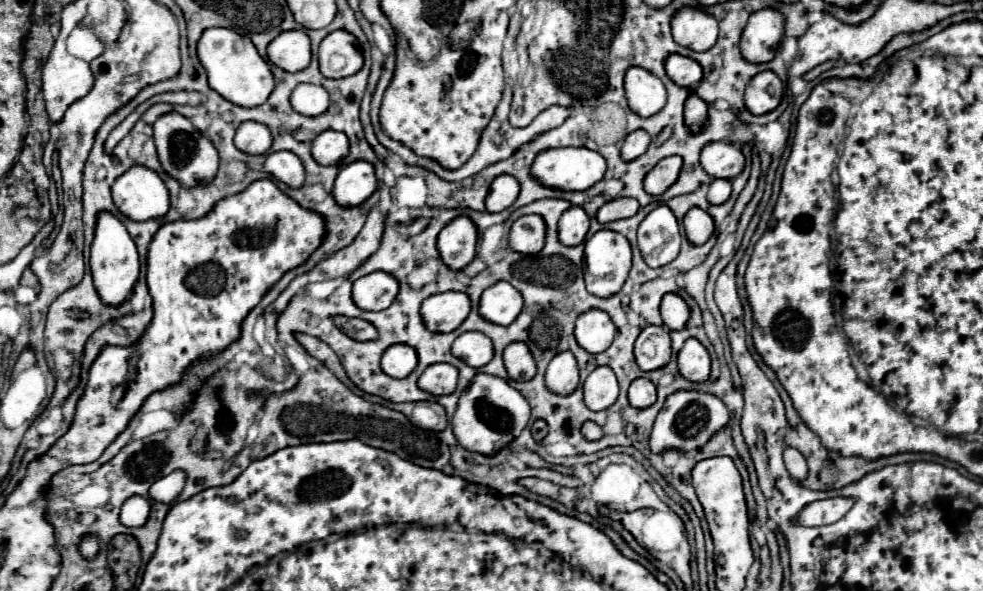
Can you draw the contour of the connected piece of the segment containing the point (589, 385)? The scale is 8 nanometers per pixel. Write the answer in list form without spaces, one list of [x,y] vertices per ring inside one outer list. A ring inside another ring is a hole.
[[[597,366],[583,384],[585,404],[589,410],[605,410],[615,404],[619,396],[619,386],[615,372],[609,366]]]

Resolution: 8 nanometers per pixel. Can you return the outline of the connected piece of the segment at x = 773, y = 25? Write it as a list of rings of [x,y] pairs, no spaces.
[[[763,8],[749,16],[741,34],[741,54],[749,62],[769,62],[783,38],[783,14]]]

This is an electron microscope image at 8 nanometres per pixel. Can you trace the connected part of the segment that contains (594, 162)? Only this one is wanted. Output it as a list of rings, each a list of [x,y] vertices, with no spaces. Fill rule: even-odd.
[[[549,148],[539,152],[531,164],[531,176],[539,184],[555,190],[577,190],[577,192],[583,192],[597,184],[603,178],[605,170],[607,170],[605,158],[589,148]]]

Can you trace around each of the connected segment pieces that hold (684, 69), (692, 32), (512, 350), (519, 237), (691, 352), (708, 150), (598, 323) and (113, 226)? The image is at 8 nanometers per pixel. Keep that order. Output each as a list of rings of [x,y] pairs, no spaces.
[[[679,54],[667,56],[665,72],[675,84],[679,84],[683,88],[689,88],[689,86],[693,86],[695,82],[699,82],[703,78],[701,66],[695,60],[691,60],[687,56],[679,56]]]
[[[687,6],[679,8],[679,12],[671,18],[671,34],[679,46],[703,52],[717,42],[719,28],[711,14],[695,6]]]
[[[511,342],[503,350],[503,362],[511,380],[531,380],[535,376],[535,360],[523,342]]]
[[[521,216],[509,232],[509,248],[523,254],[537,254],[545,244],[545,222],[541,216]]]
[[[689,338],[683,348],[679,350],[679,372],[691,380],[691,382],[703,382],[709,378],[709,370],[711,370],[711,360],[709,360],[709,352],[705,350],[705,346],[695,340]]]
[[[709,142],[701,152],[701,166],[711,178],[735,178],[743,166],[745,156],[731,142]]]
[[[589,310],[577,318],[575,338],[589,354],[599,354],[611,346],[615,338],[615,326],[607,312]]]
[[[99,212],[97,214],[89,266],[93,272],[95,288],[97,288],[101,300],[105,304],[117,306],[129,298],[129,294],[133,292],[133,286],[137,282],[137,276],[139,276],[139,254],[137,254],[135,242],[131,240],[127,228],[111,212]]]

